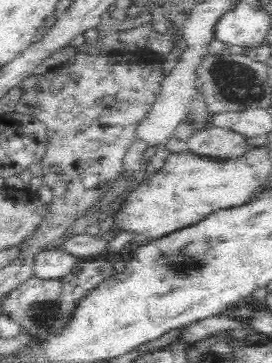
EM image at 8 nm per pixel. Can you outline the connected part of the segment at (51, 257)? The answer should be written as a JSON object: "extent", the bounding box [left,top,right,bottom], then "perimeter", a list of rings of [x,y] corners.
{"extent":[34,246,80,279],"perimeter":[[[53,246],[34,258],[34,275],[41,279],[61,279],[69,275],[80,260],[63,249],[55,249]]]}

